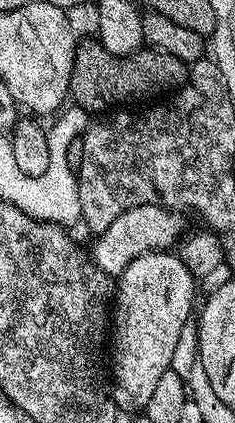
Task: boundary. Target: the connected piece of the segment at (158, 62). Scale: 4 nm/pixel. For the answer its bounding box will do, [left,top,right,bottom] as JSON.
[69,40,190,116]

